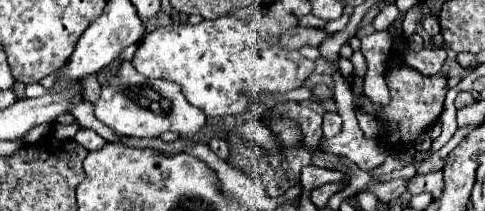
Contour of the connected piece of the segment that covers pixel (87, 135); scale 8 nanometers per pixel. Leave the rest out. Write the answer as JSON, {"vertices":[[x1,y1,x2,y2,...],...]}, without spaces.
{"vertices":[[79,129,75,135,75,141,79,145,83,145,87,151,95,151,95,149,103,147,103,143,105,143,105,139,101,139,93,129]]}

